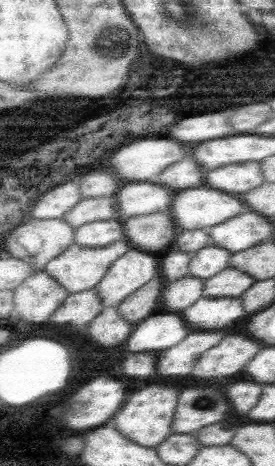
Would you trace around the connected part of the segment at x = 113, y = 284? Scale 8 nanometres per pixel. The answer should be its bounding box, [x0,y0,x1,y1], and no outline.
[93,250,158,306]

